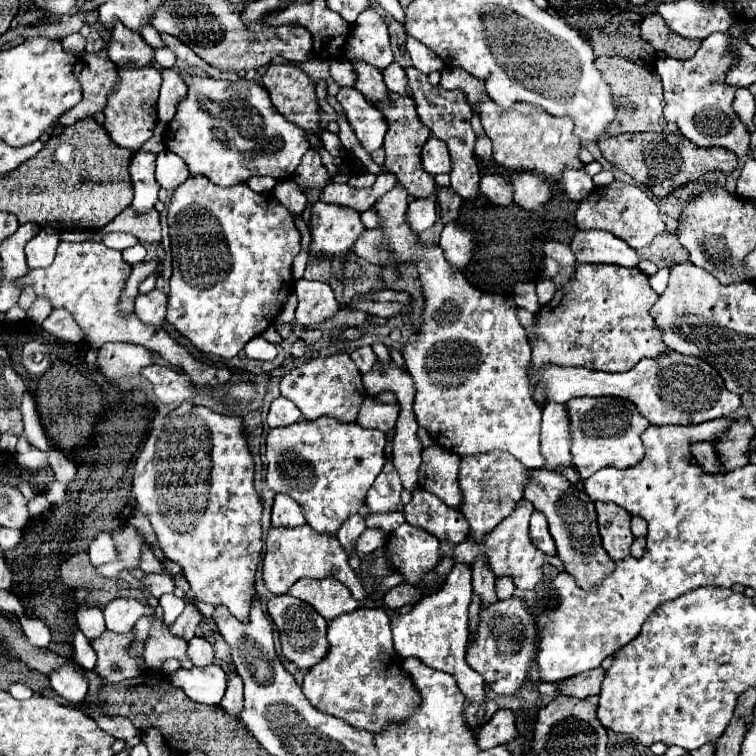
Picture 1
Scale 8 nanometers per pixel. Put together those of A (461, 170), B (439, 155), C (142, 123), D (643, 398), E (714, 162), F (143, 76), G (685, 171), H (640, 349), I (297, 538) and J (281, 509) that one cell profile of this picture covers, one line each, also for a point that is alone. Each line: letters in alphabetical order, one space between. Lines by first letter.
A
B
C F
D
E G
H
I
J

